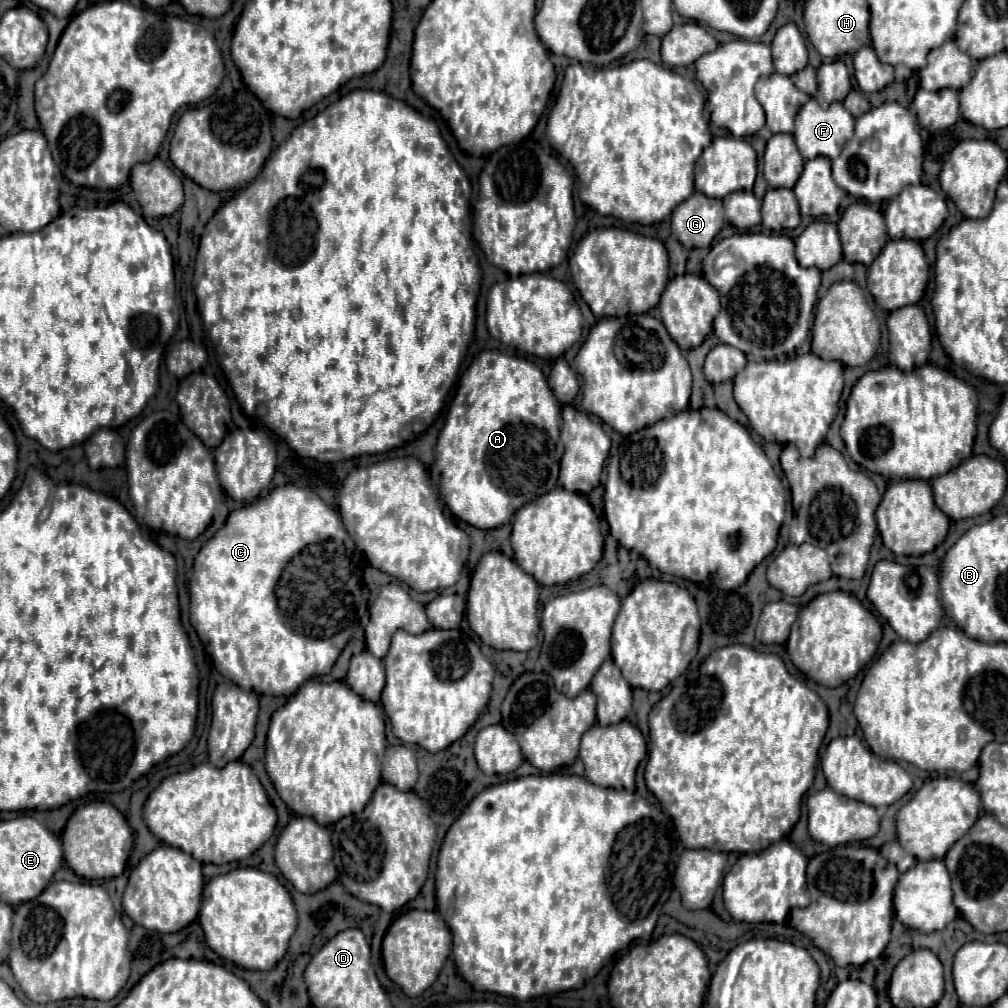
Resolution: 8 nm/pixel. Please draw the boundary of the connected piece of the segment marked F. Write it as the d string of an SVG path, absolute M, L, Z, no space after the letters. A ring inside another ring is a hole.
M811 98L807 104L801 106L797 118L795 118L795 144L805 156L805 160L813 160L815 156L827 156L827 158L837 158L841 154L841 148L853 138L853 122L855 118L845 110L841 102L833 102L831 106L823 108L815 98Z

